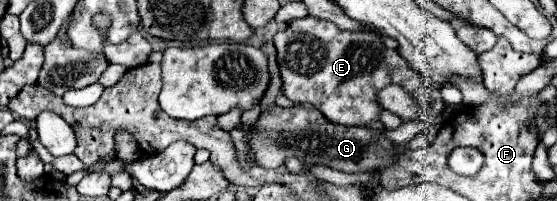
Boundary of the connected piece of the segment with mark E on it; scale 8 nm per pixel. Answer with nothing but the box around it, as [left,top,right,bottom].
[274,16,422,126]

